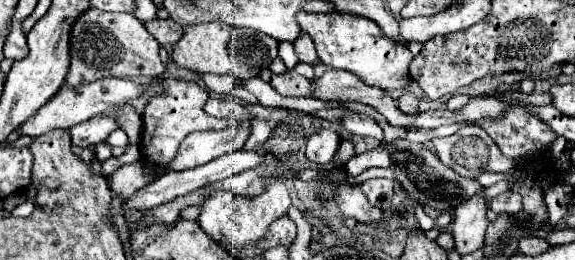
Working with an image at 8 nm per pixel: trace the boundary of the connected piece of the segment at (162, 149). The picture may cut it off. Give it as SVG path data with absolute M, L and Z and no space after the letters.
M165 79L167 93L157 95L149 101L149 105L143 111L143 135L141 135L141 155L151 167L159 167L157 171L163 171L163 167L169 165L174 159L181 141L193 133L193 131L205 131L205 129L227 129L233 127L229 119L217 119L209 117L203 107L209 99L209 95L203 93L203 89L193 81L177 81L177 79Z

